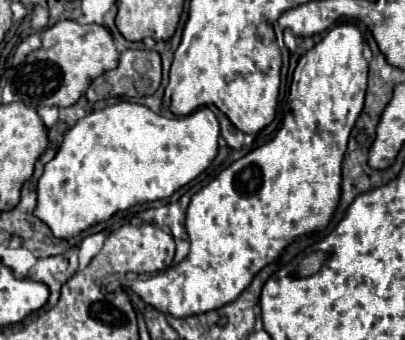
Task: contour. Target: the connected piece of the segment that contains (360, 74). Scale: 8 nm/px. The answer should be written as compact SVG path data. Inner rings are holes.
M353 23L337 25L302 57L293 74L288 95L289 109L279 135L231 163L191 197L185 214L185 229L191 243L189 257L163 275L147 279L139 277L131 283L131 289L151 307L163 313L167 311L173 317L219 309L221 305L235 301L251 279L265 265L273 263L289 243L301 235L319 233L329 225L341 197L341 165L347 139L363 109L367 89L367 61L363 57L361 31Z

